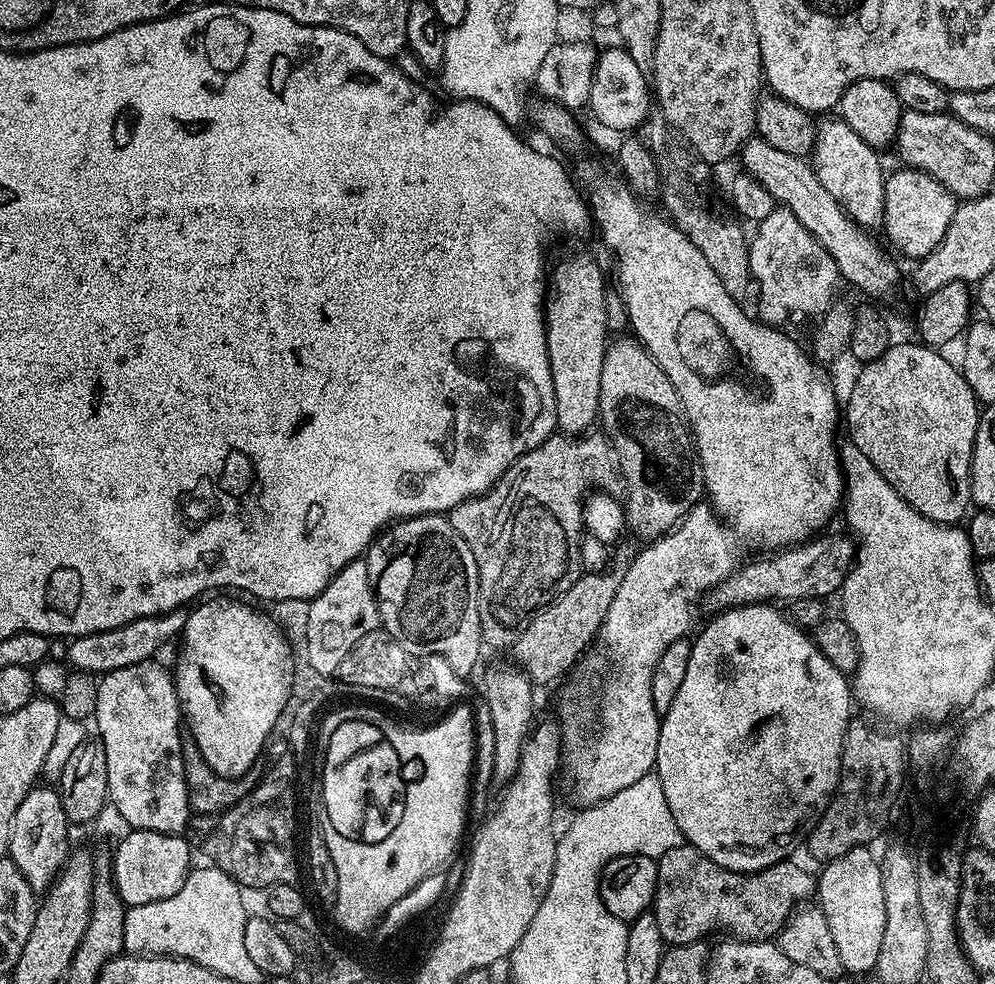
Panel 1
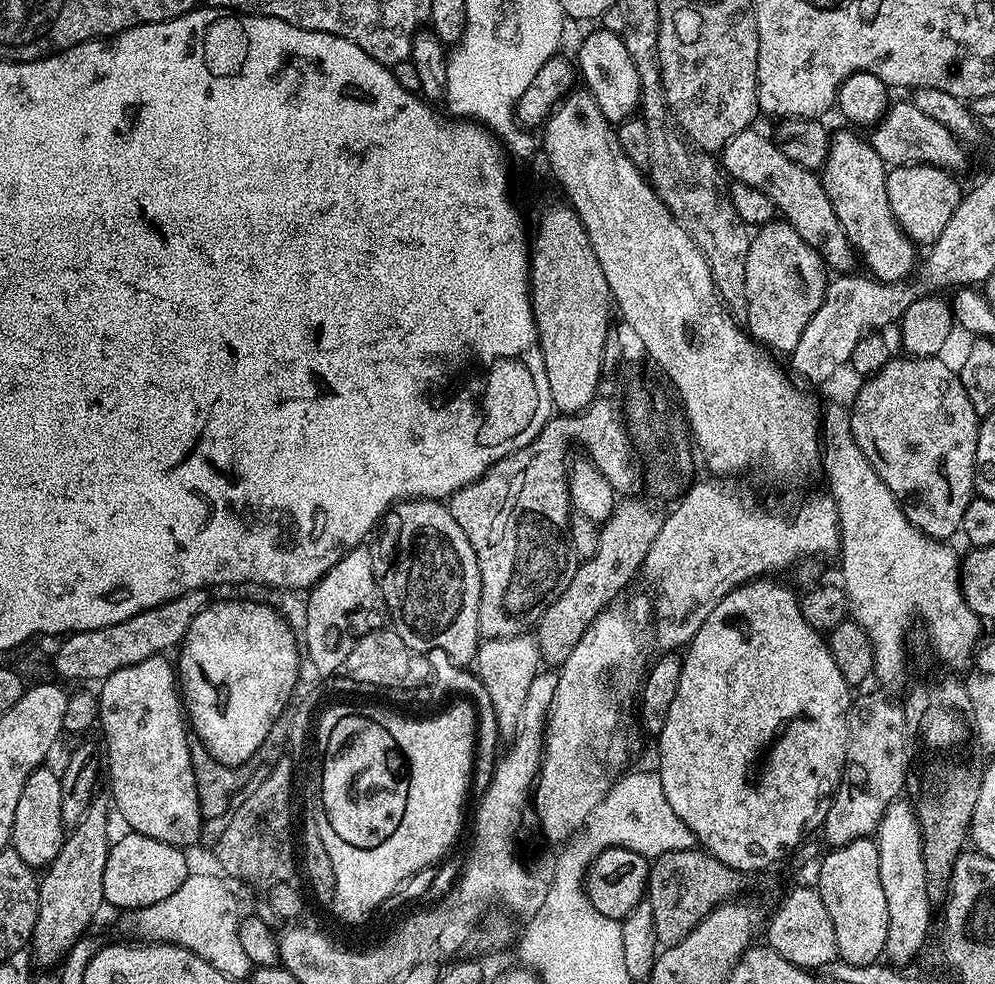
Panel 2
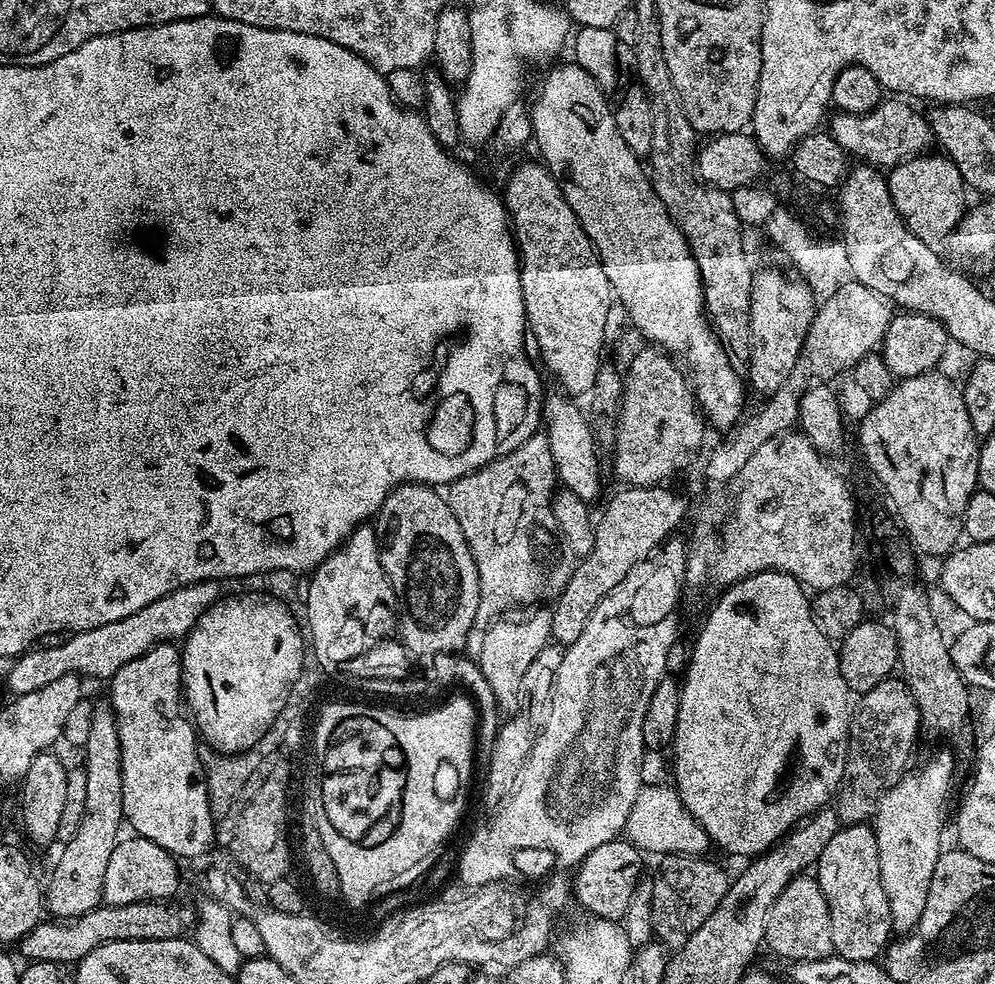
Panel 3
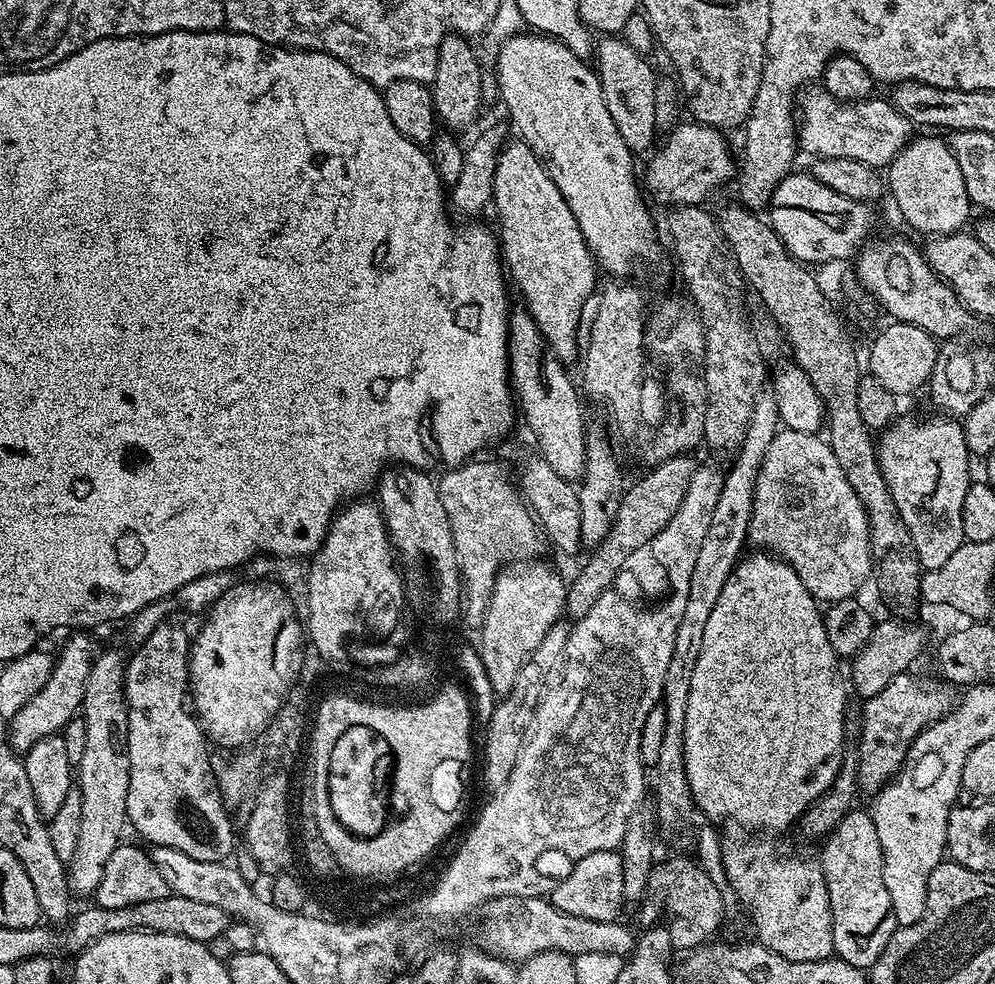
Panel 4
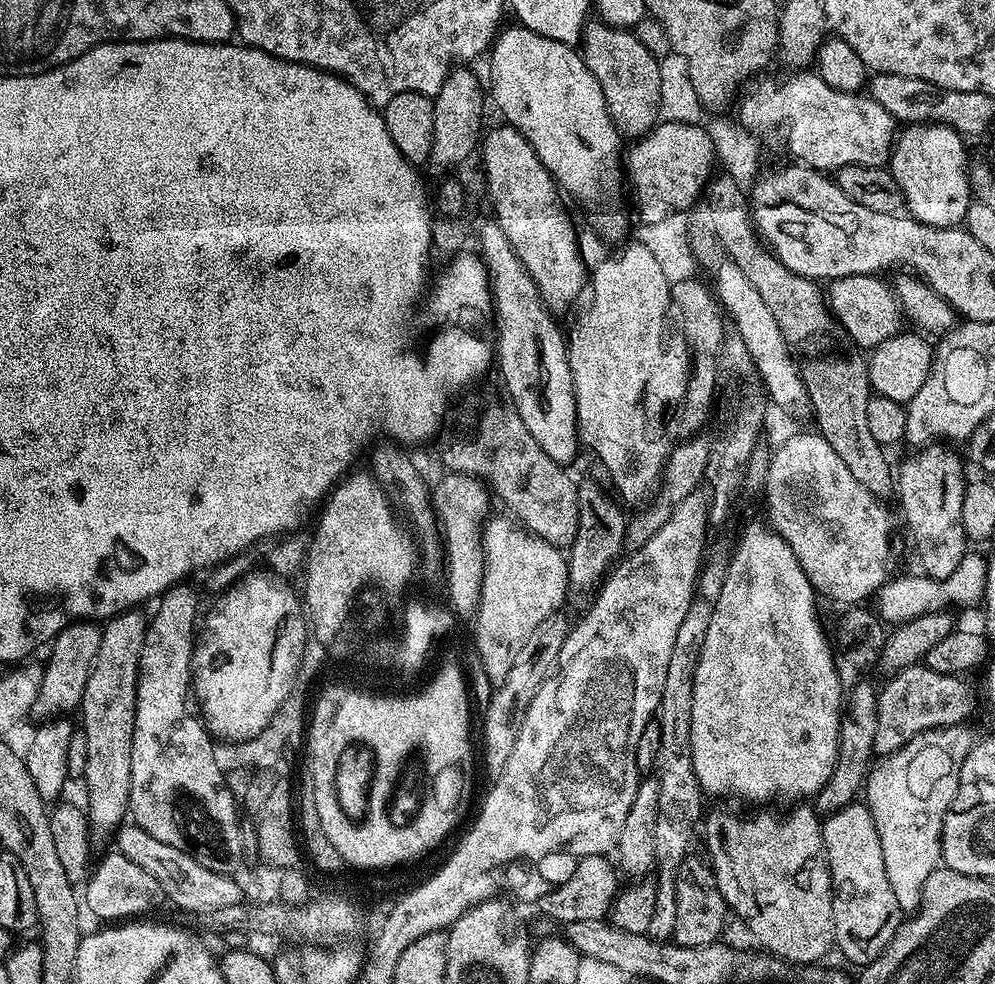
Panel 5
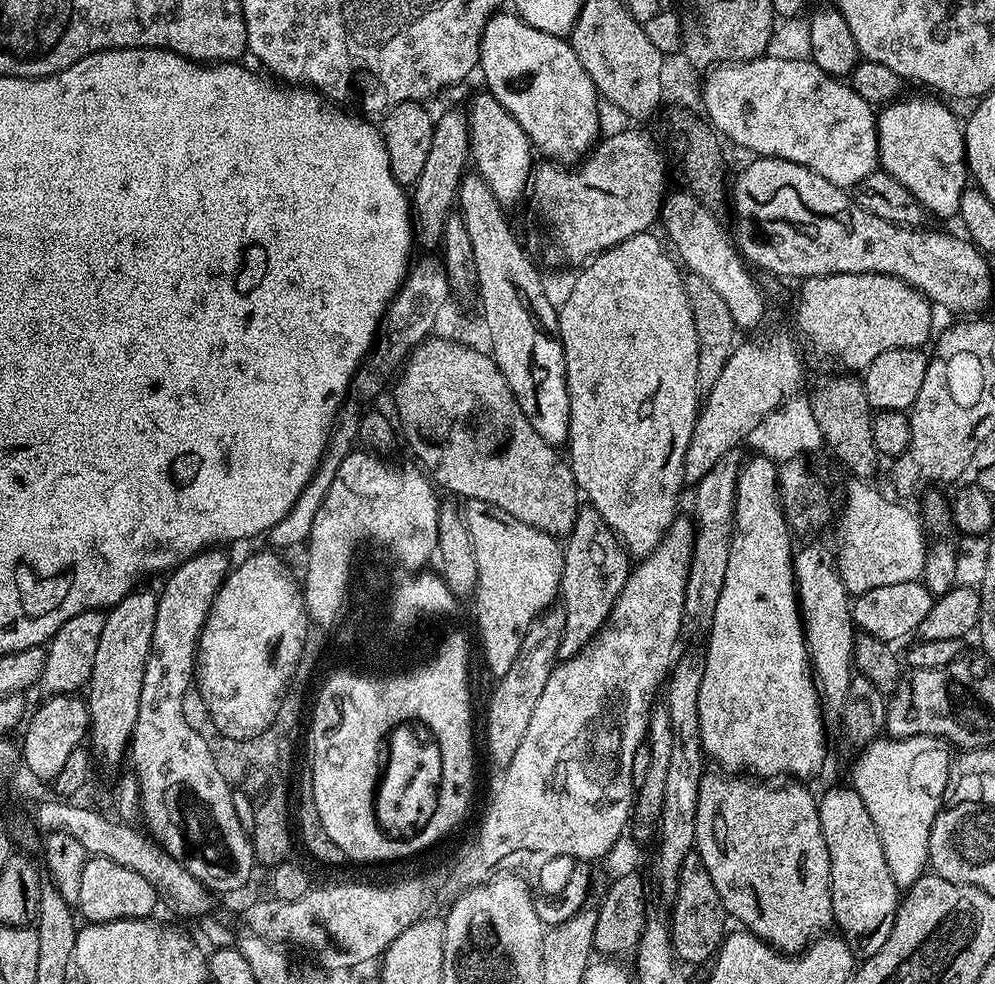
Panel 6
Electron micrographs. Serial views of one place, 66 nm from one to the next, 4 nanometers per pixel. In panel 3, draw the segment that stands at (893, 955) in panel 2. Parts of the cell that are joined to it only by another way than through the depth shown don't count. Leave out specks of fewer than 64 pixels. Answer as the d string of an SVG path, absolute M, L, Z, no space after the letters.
M951 751L948 752L934 753L917 772L912 770L905 774L889 792L884 793L884 797L880 799L874 813L874 827L876 829L876 837L878 838L878 870L882 874L882 890L886 890L886 898L890 902L892 931L896 934L907 934L912 931L914 926L918 926L918 918L922 918L922 909L926 907L926 894L930 894L930 878L934 878L934 866L938 862L938 858L942 851L942 845L940 845L940 831L944 828L944 819L946 819L947 816L949 819L950 816L950 812L947 812L947 808L948 795L952 792L952 774L954 772L952 760L954 761L954 756Z

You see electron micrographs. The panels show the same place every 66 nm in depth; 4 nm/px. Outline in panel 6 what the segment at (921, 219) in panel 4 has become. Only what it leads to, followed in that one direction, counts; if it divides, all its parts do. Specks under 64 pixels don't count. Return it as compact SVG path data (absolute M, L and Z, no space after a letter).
M928 96L901 98L879 109L876 117L880 151L878 164L883 171L902 182L902 186L906 186L914 198L918 198L925 213L955 217L960 211L962 194L970 184L962 120L946 105L939 104L944 102Z

